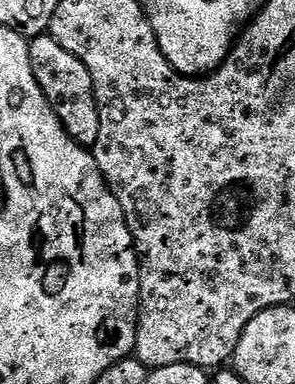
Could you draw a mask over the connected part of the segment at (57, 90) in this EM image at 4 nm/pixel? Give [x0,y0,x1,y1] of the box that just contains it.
[30,35,100,147]

